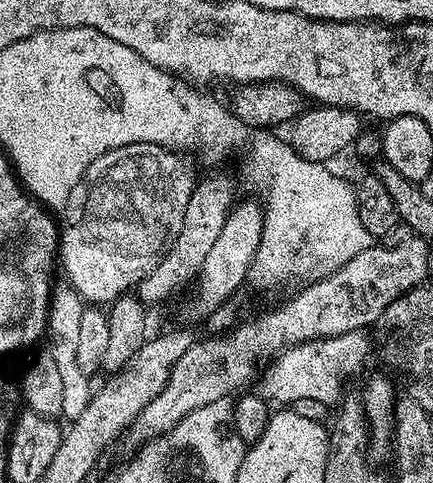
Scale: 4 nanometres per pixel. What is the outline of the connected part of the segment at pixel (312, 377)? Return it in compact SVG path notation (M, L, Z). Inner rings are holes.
M367 329L347 331L346 334L327 336L325 339L307 340L295 348L286 348L275 357L272 362L274 364L269 363L263 369L263 391L273 403L276 401L280 406L293 405L301 398L314 398L329 408L333 407L343 395L344 380L361 372L370 350L372 338Z

